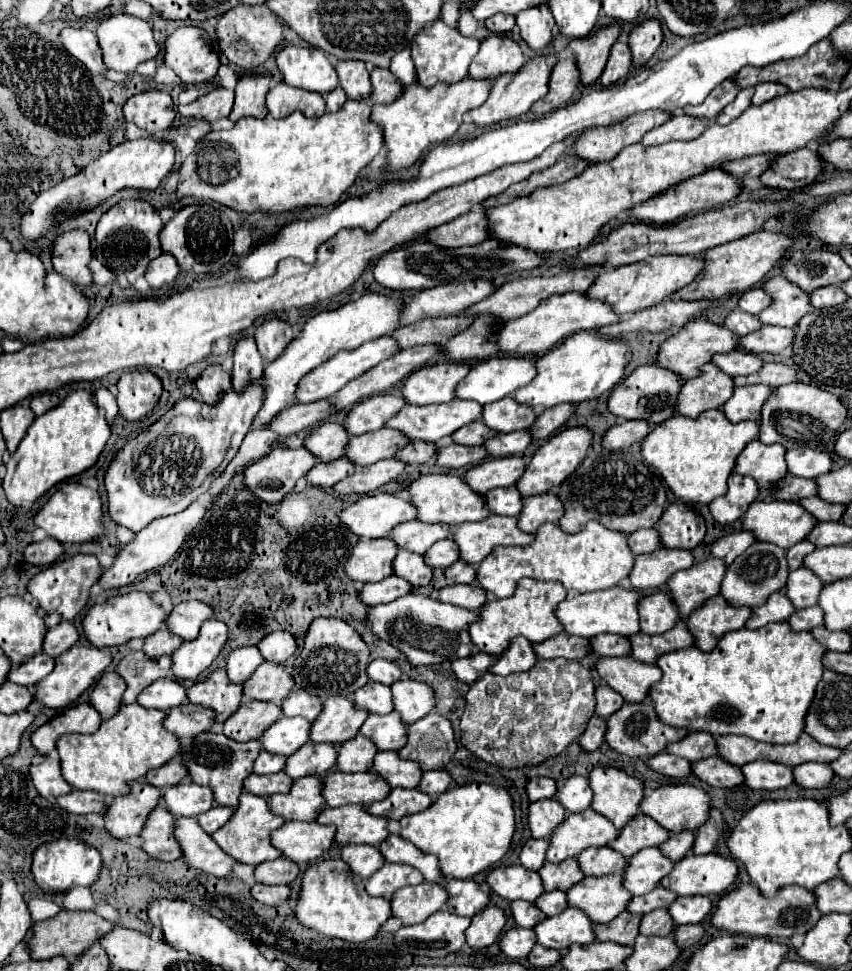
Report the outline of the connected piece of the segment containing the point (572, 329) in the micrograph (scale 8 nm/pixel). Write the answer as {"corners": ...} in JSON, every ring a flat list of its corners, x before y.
{"corners":[[554,294,554,298,546,298,542,306,534,308,530,314,506,322,496,332,496,346,502,354,514,356,540,356,554,348,564,338,580,332,592,330,606,324,618,322,620,316,612,312,612,308,600,300,588,300,584,294]]}

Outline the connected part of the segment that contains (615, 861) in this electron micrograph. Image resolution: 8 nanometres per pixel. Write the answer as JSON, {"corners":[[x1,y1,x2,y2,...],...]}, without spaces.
{"corners":[[586,848,578,854,578,864,586,876,606,876,606,874,622,874,626,866,626,858,616,850,604,848]]}

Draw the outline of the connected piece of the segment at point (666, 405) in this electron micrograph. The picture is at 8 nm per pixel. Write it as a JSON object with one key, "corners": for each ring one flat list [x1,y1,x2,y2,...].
{"corners":[[654,364,640,366,612,390,608,398,608,410,620,418,646,420,652,426,656,426,674,414,674,402,676,402,680,386,682,386,682,380,674,372,658,368]]}

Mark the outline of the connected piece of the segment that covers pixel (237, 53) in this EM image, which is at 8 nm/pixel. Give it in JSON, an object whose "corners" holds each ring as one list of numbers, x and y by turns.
{"corners":[[238,4,234,6,234,10,228,10,218,18,218,24,216,24,218,48,232,64,240,68,252,68,256,64,262,64,282,44,284,40,282,30,284,26,264,4,258,4,258,6]]}

